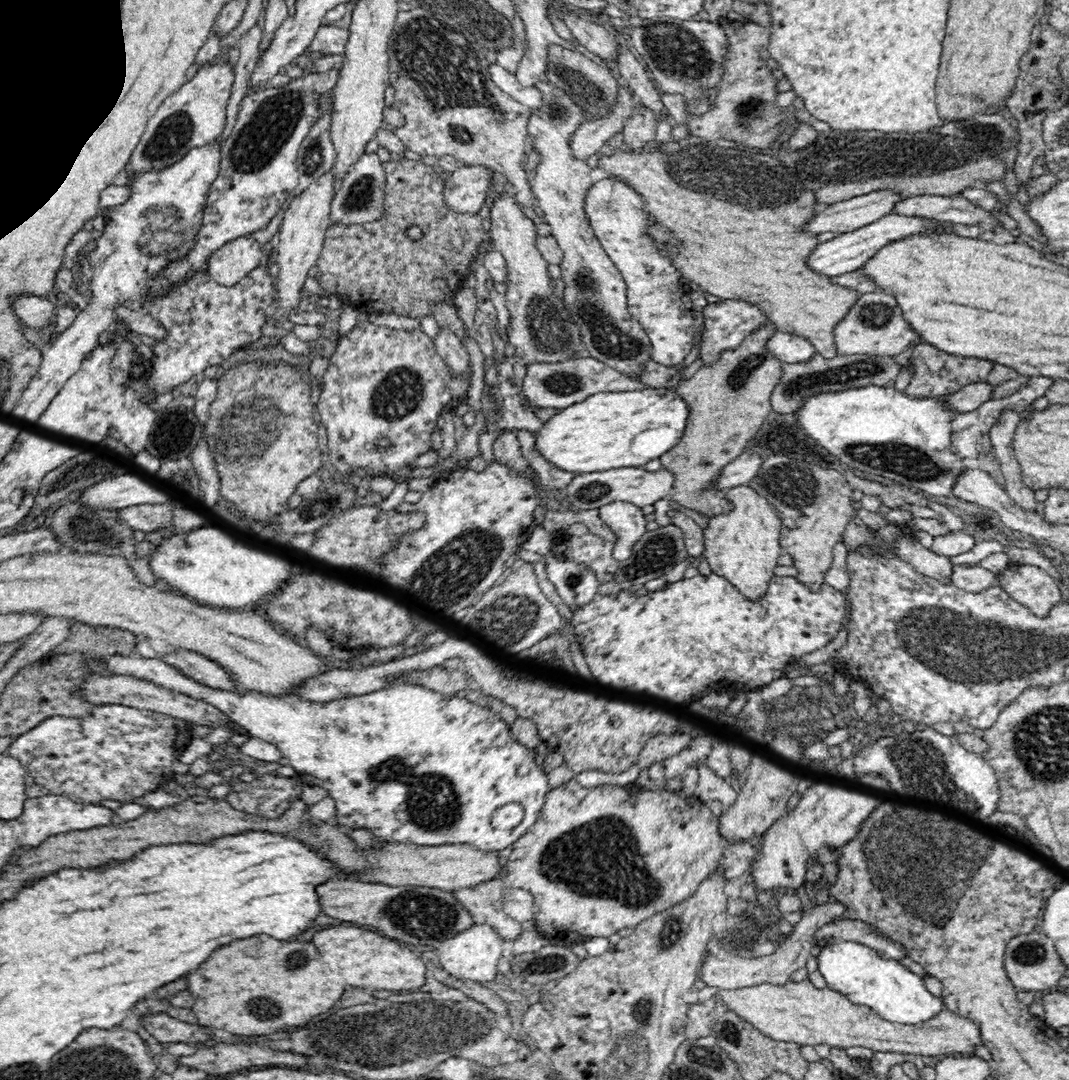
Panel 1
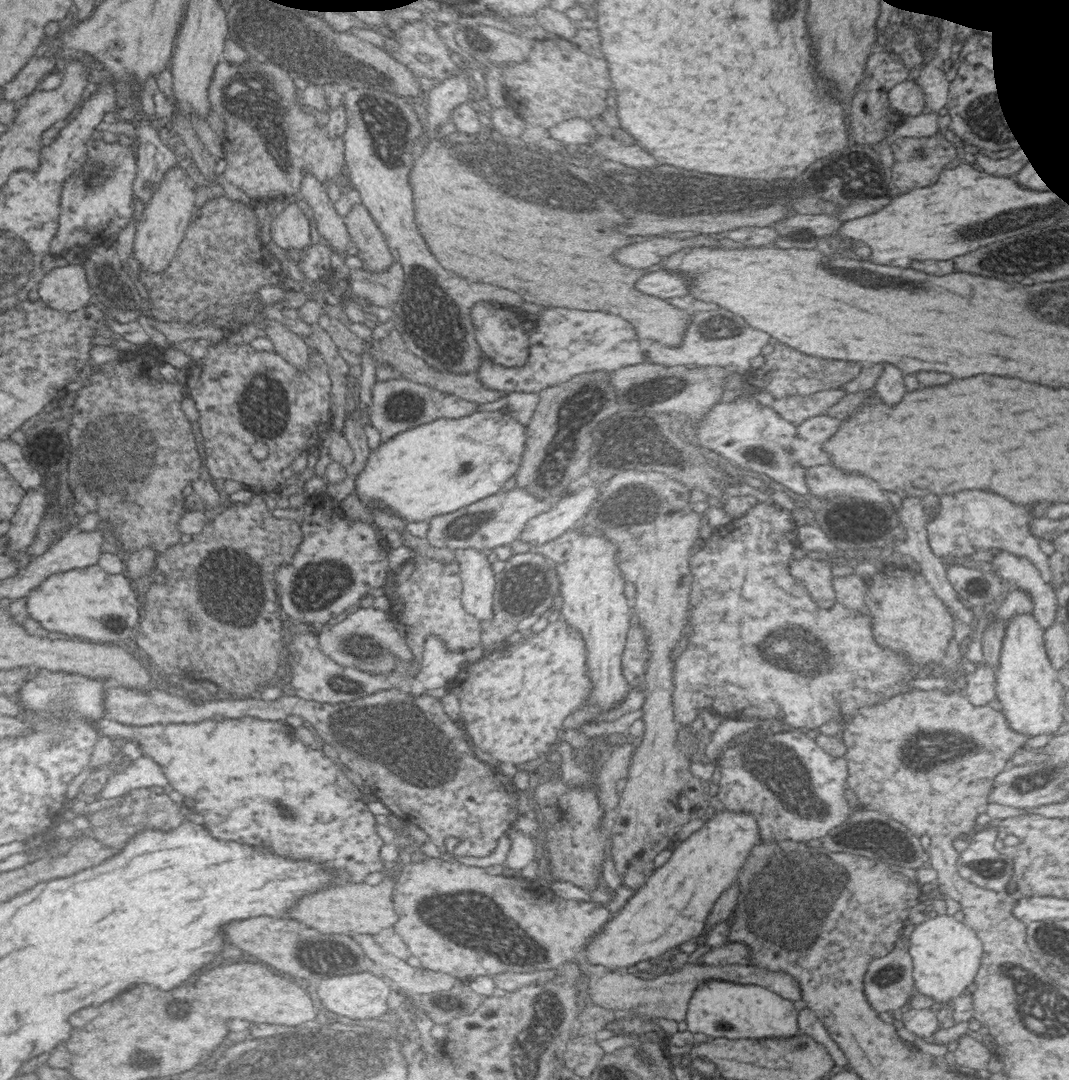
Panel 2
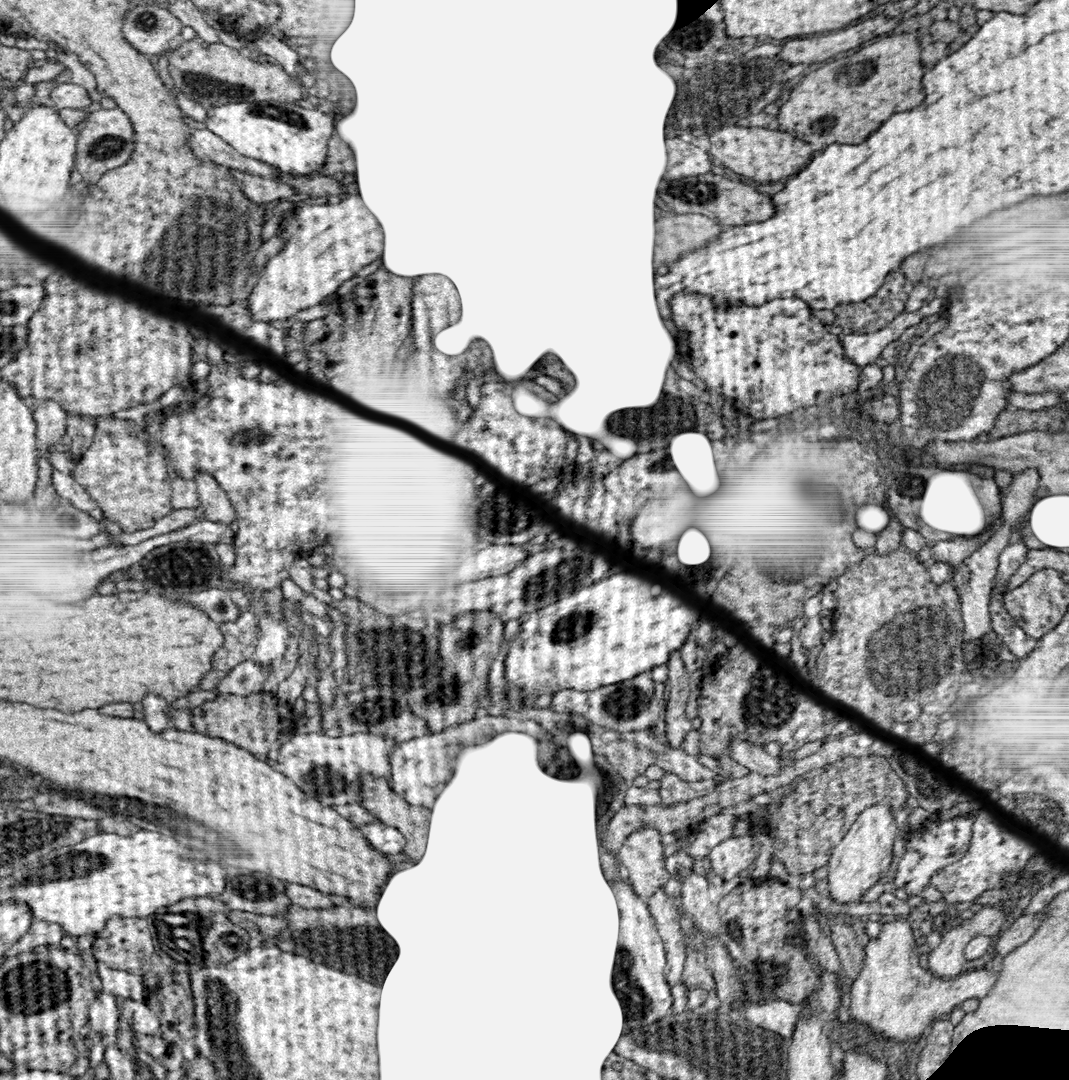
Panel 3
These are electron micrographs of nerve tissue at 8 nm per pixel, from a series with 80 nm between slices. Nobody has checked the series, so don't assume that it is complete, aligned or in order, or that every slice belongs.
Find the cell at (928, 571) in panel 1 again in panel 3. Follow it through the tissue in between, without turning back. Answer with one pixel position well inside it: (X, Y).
(216, 506)

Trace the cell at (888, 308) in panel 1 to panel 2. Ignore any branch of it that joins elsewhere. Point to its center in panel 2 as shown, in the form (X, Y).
(714, 339)

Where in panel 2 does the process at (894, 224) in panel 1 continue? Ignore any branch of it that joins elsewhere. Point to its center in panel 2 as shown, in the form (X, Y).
(660, 284)

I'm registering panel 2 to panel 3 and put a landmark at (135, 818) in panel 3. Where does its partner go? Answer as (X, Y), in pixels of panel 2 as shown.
(907, 278)

